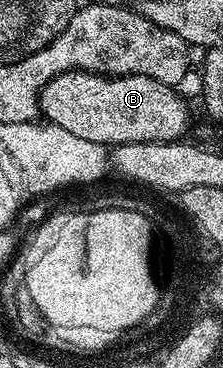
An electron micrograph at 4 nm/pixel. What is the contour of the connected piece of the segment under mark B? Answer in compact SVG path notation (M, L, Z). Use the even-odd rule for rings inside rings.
M68 70L59 76L51 79L46 86L41 90L41 100L39 103L40 113L45 114L44 121L46 123L53 123L64 131L72 132L79 136L80 139L94 141L95 144L103 145L108 148L116 148L122 146L125 142L175 142L186 137L185 129L189 126L189 106L190 103L182 98L177 93L174 87L163 84L159 80L151 80L151 76L135 76L134 74L114 74L112 76L107 74L92 74L89 70Z

